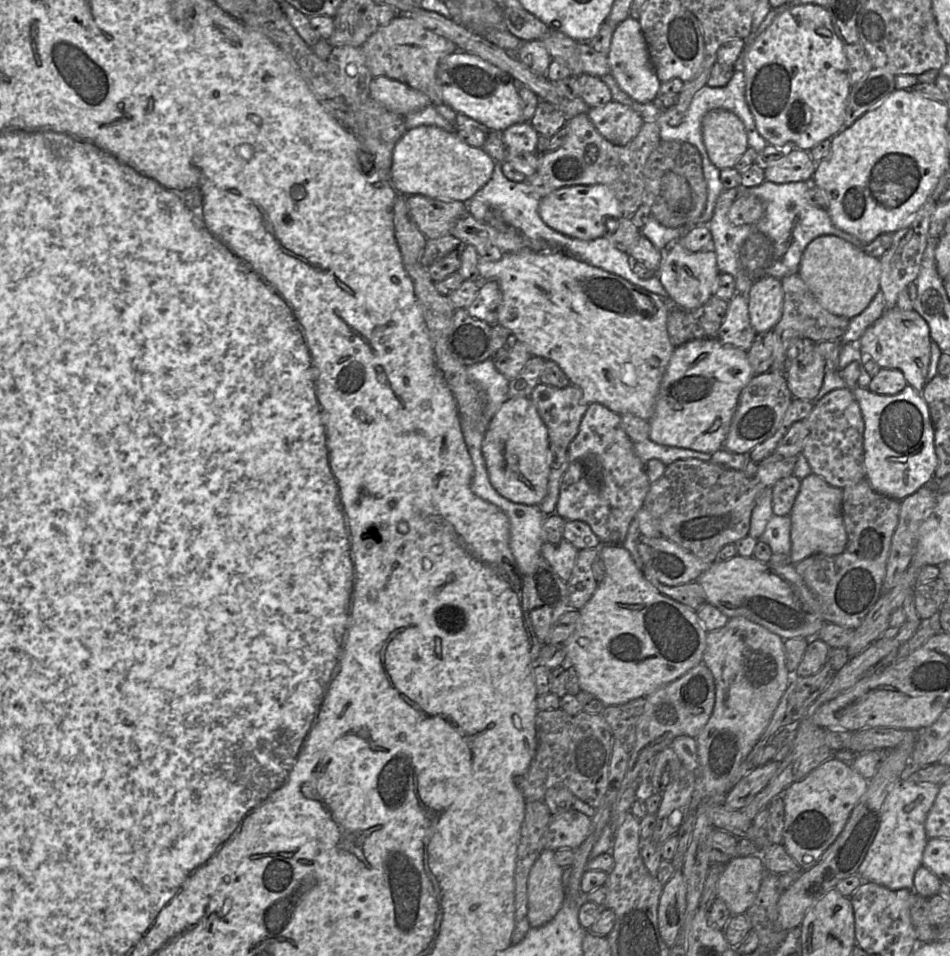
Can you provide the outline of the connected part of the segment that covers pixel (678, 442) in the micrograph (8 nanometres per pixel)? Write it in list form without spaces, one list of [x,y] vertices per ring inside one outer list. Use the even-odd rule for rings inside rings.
[[[718,338],[695,339],[674,349],[663,375],[650,424],[650,439],[663,446],[713,454],[723,448],[738,397],[752,378],[747,351],[723,344]]]

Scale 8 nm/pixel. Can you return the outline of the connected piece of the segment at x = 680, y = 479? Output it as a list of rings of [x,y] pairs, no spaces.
[[[775,452],[757,463],[753,477],[699,459],[676,460],[666,467],[663,475],[650,484],[644,505],[652,515],[662,537],[669,539],[707,563],[716,562],[719,551],[727,544],[735,543],[748,536],[752,511],[758,497],[767,488],[772,488],[780,479],[793,474],[796,457],[783,457]]]

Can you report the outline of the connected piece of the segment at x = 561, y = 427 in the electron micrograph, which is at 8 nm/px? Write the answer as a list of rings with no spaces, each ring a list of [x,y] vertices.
[[[539,383],[530,398],[547,426],[550,443],[568,449],[589,406],[582,390],[573,384],[556,388]]]

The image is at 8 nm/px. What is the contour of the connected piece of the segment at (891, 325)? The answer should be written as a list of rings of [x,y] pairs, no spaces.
[[[897,306],[888,308],[862,334],[857,342],[864,356],[874,360],[880,368],[900,370],[907,384],[922,392],[927,383],[930,365],[930,329],[927,322],[915,310],[903,311]]]

